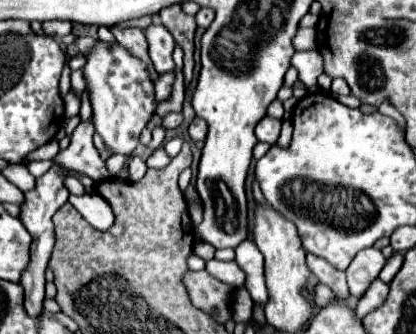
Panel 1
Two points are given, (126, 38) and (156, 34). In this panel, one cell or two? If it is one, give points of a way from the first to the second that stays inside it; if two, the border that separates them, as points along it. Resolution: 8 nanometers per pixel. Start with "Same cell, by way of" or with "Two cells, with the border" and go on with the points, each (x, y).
Two cells, with the border (144, 31), (148, 41), (148, 52), (151, 61), (153, 62), (155, 71), (157, 71), (159, 75)

